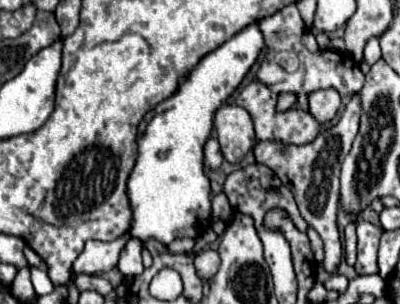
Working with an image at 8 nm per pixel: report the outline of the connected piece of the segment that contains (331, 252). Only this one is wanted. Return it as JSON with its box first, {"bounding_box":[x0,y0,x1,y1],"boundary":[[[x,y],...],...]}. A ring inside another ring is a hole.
{"bounding_box":[253,94,361,274],"boundary":[[[355,94],[351,102],[345,106],[345,112],[341,114],[339,122],[331,126],[329,130],[321,132],[317,140],[305,146],[285,146],[277,142],[257,142],[253,148],[255,160],[259,164],[269,166],[281,182],[293,192],[295,202],[299,206],[301,216],[305,222],[315,228],[325,244],[325,272],[333,274],[341,262],[341,240],[339,240],[339,230],[337,230],[337,210],[339,210],[339,170],[341,170],[341,160],[349,154],[349,148],[357,136],[361,120],[361,98]]]}

